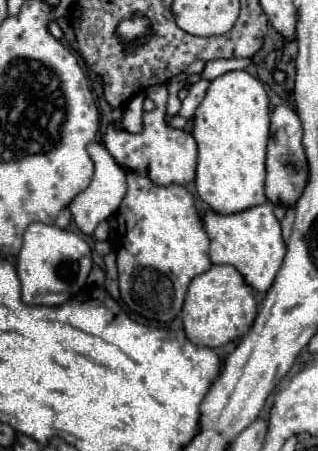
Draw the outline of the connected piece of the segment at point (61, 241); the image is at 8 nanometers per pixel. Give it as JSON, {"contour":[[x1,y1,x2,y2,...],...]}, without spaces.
{"contour":[[32,223,26,229,16,263,16,271,22,283,22,301,26,305,54,307,66,303,72,295,76,295,82,289,90,269,92,249,80,235,44,223]]}

